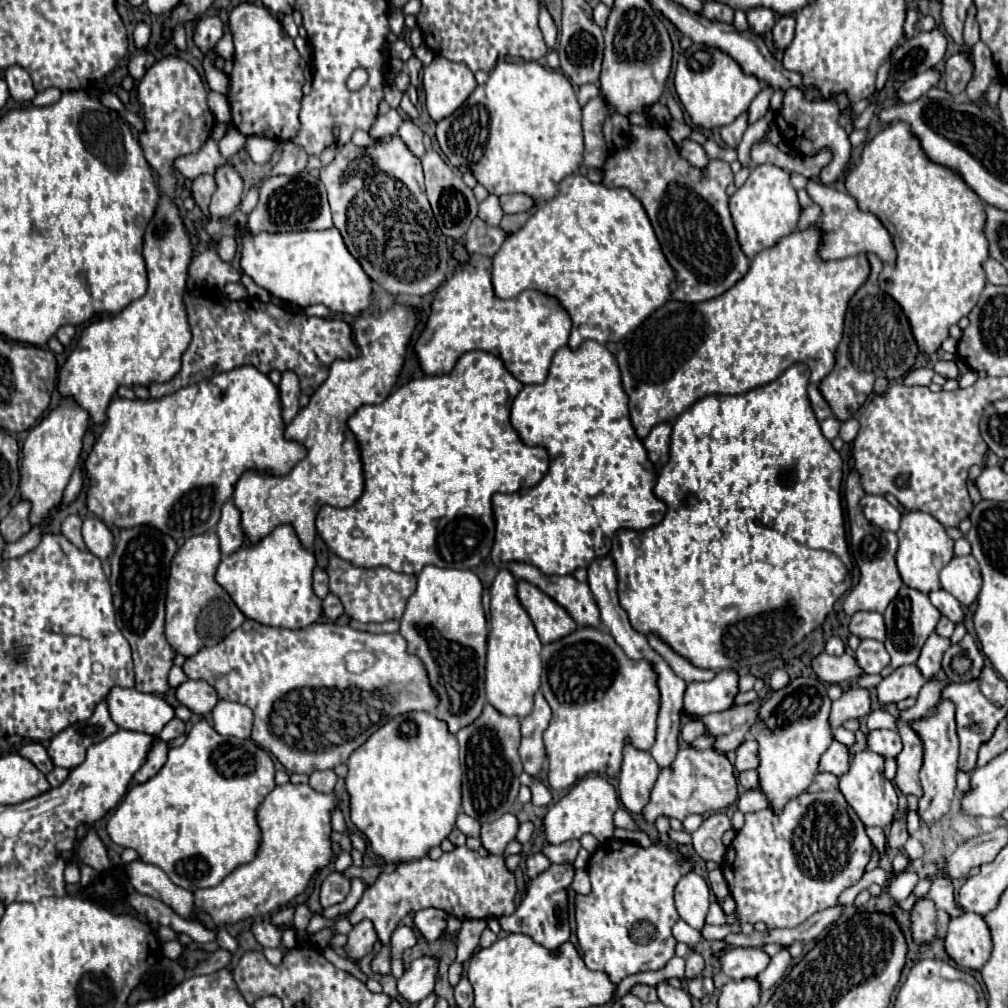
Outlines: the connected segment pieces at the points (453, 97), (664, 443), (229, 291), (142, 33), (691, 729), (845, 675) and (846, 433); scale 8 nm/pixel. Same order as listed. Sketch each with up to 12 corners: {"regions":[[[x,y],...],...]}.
{"regions":[[[437,55],[423,68],[427,111],[435,123],[475,91],[465,63]],[[659,423],[643,439],[659,471],[669,459],[671,423]],[[241,283],[225,285],[225,295],[233,301],[247,297]],[[143,21],[135,27],[133,39],[143,49],[151,37],[151,27]],[[687,721],[681,727],[683,741],[691,743],[705,727],[701,721]],[[819,653],[811,667],[825,683],[863,675],[855,657]],[[847,419],[839,437],[851,443],[859,433],[859,421]]]}

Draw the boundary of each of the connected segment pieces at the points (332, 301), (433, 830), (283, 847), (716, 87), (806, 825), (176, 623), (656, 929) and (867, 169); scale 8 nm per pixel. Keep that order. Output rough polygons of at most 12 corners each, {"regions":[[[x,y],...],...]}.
{"regions":[[[337,227],[245,229],[243,273],[299,307],[359,315],[373,283]],[[425,711],[347,761],[351,821],[387,863],[461,809],[459,743]],[[277,785],[257,857],[195,905],[215,923],[283,907],[333,857],[333,793]],[[717,47],[679,55],[675,91],[691,121],[723,127],[761,91]],[[817,773],[745,815],[721,871],[739,923],[793,929],[863,877],[871,839]],[[215,531],[170,565],[165,635],[185,657],[247,619],[215,581]],[[609,839],[575,899],[585,965],[615,985],[675,955],[679,851]],[[891,123],[847,175],[921,353],[975,307],[983,199]]]}

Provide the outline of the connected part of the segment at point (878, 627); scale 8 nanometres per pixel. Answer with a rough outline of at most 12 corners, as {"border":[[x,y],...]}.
{"border":[[859,611],[851,617],[849,629],[865,639],[885,641],[881,613]]}

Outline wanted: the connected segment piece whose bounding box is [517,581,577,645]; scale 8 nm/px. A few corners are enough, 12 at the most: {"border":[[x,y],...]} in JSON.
{"border":[[539,587],[517,593],[543,645],[577,629],[571,615]]}

